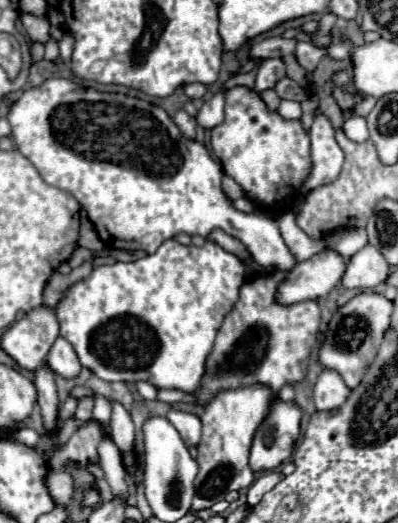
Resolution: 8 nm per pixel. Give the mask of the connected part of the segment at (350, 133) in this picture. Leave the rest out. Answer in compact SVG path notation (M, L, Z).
M353 117L353 119L345 121L343 131L355 143L365 143L369 139L369 129L367 129L367 123L365 123L365 117Z

